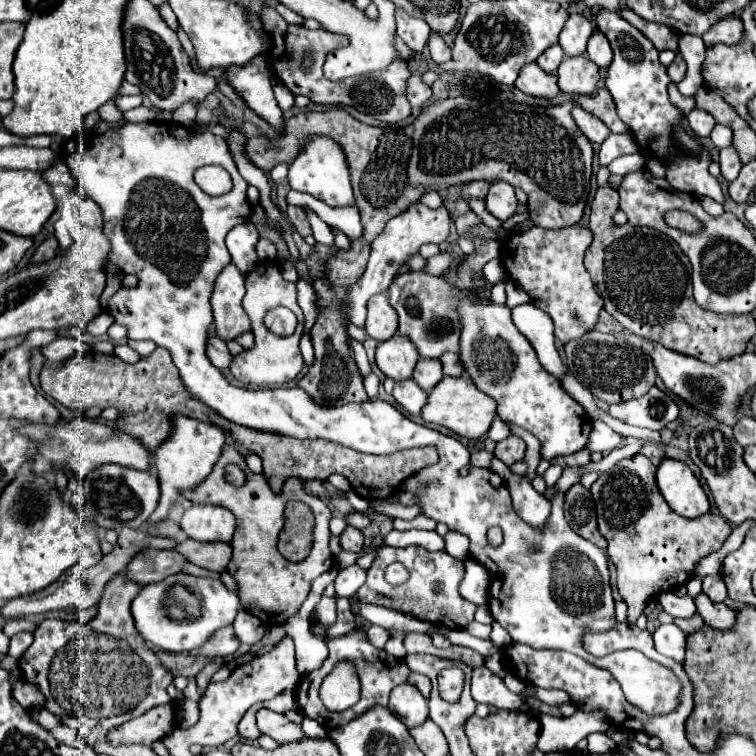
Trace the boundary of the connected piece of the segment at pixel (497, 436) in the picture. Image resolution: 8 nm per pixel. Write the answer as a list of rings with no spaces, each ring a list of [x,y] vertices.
[[[495,417],[493,419],[493,425],[491,425],[491,429],[489,429],[489,433],[487,433],[493,441],[503,441],[507,435],[511,435],[511,431],[509,431],[509,425],[507,423],[503,423],[499,417]]]

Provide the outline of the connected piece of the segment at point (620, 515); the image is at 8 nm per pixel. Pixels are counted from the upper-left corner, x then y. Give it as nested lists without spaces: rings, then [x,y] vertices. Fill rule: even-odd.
[[[633,455],[627,459],[621,459],[613,469],[599,475],[599,479],[591,485],[593,501],[597,507],[597,521],[599,531],[607,539],[607,555],[617,567],[617,589],[623,597],[623,601],[629,605],[629,623],[635,623],[641,611],[645,609],[645,603],[649,599],[655,599],[657,595],[665,591],[673,591],[687,583],[687,579],[693,577],[693,569],[699,563],[699,559],[707,557],[713,551],[719,551],[725,539],[731,533],[731,525],[721,517],[707,513],[699,519],[685,519],[679,517],[667,501],[663,501],[663,495],[657,489],[655,481],[655,467],[651,461],[643,455]]]

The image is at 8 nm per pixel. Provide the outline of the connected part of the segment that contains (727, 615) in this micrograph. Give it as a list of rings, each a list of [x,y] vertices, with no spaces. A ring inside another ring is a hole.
[[[699,593],[695,597],[697,613],[703,617],[703,621],[715,629],[731,629],[735,623],[735,611],[729,609],[725,603],[711,601],[705,593]]]

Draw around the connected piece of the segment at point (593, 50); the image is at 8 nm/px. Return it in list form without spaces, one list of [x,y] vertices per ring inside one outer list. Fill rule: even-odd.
[[[595,31],[587,43],[587,55],[593,63],[597,63],[599,67],[609,67],[613,53],[611,53],[611,45],[607,41],[607,37],[601,31]]]

